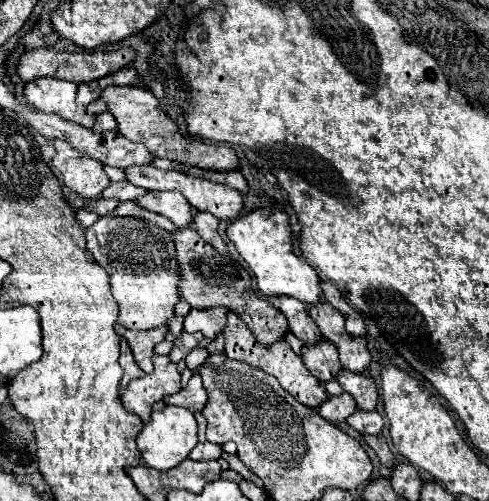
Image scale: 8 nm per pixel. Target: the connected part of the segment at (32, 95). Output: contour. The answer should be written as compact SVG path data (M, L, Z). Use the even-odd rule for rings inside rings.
M36 79L24 85L26 101L42 111L42 113L56 113L66 121L74 121L86 129L92 127L94 117L86 115L82 105L76 105L76 83L62 81L62 79Z

